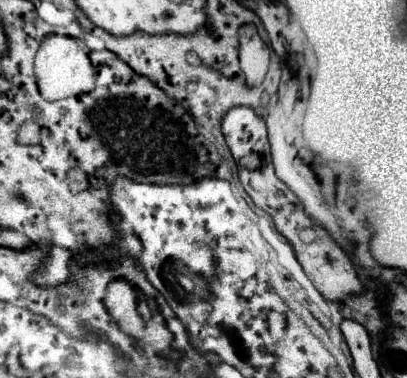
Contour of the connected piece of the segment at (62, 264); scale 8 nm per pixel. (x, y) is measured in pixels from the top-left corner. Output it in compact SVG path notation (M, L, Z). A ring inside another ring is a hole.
M54 244L48 258L46 258L46 262L40 268L40 274L36 274L36 280L38 282L50 282L50 286L66 282L68 276L70 276L68 264L70 264L72 256L74 256L74 252Z

